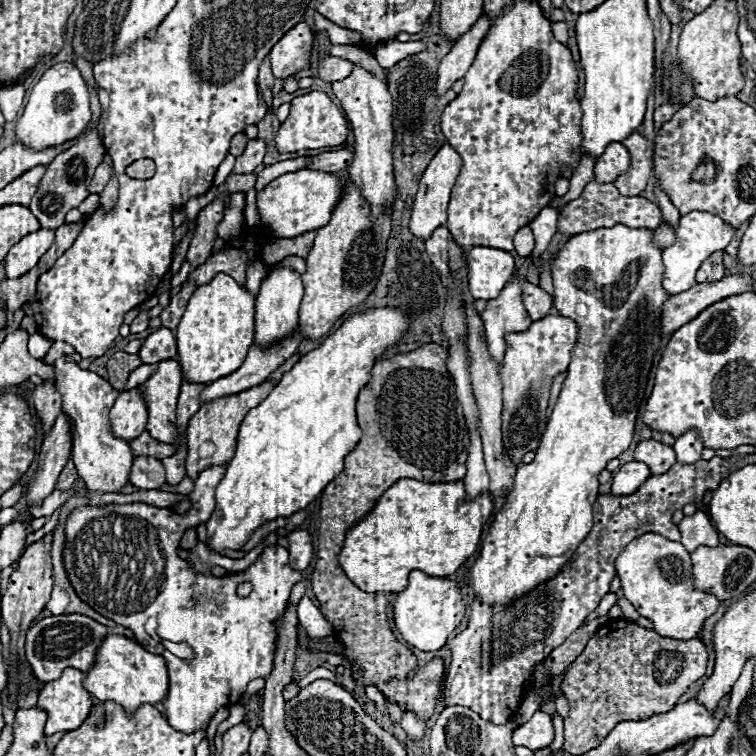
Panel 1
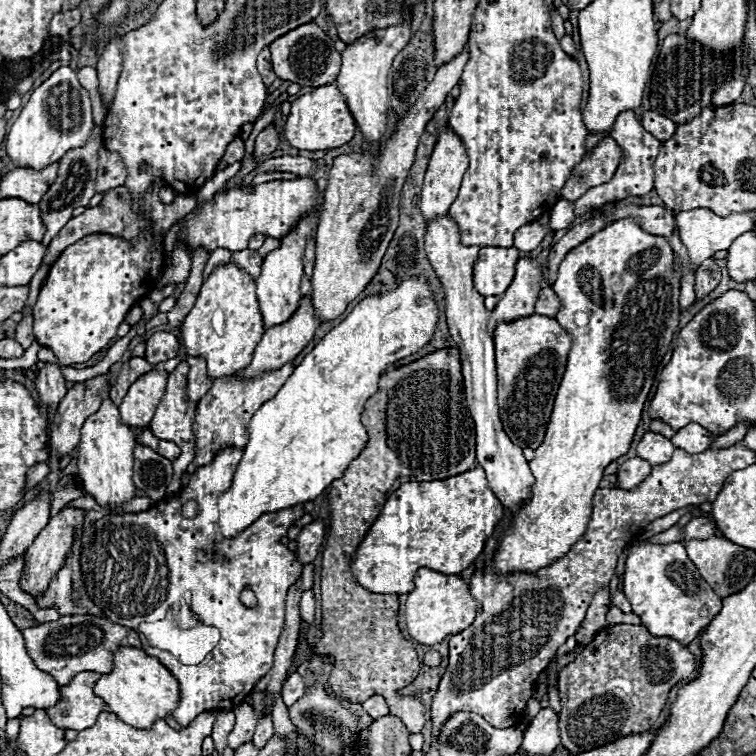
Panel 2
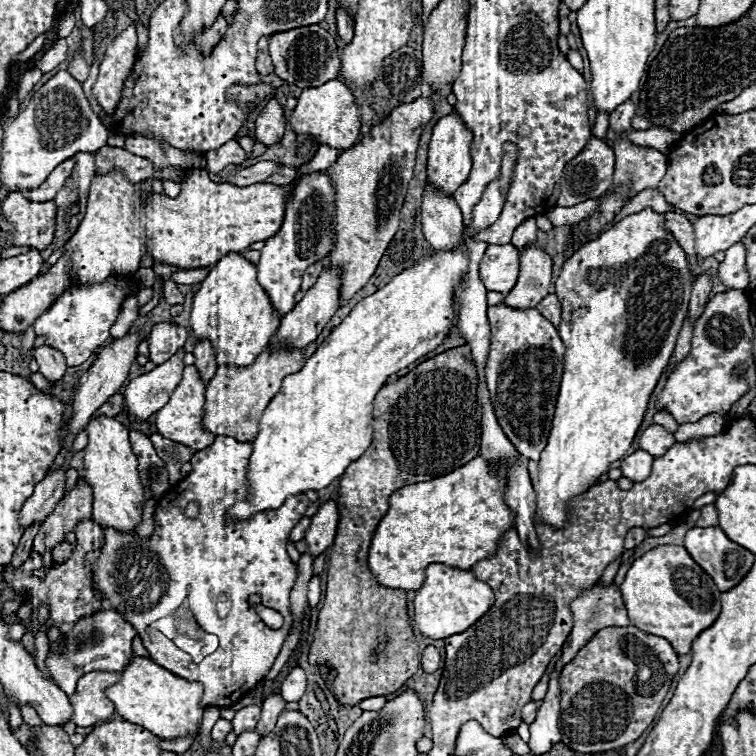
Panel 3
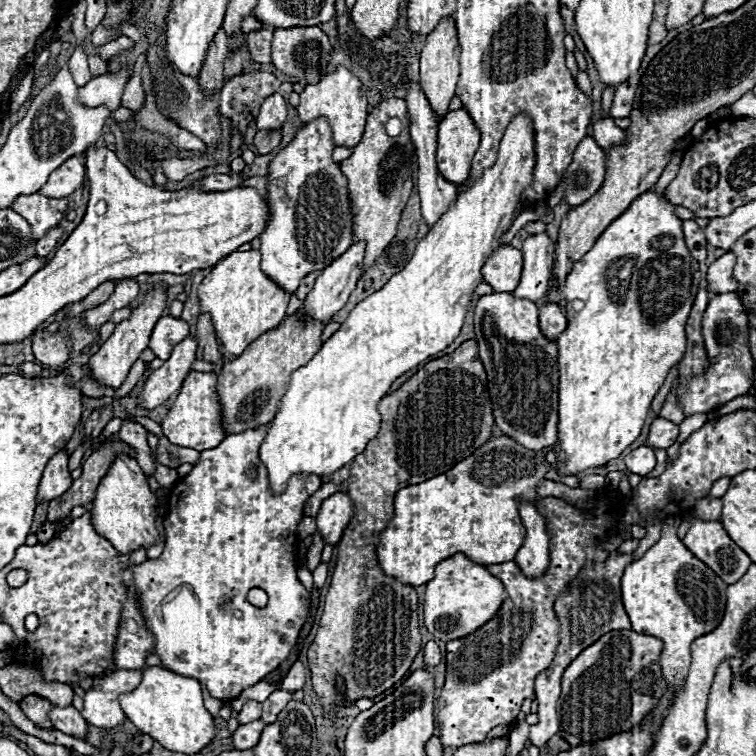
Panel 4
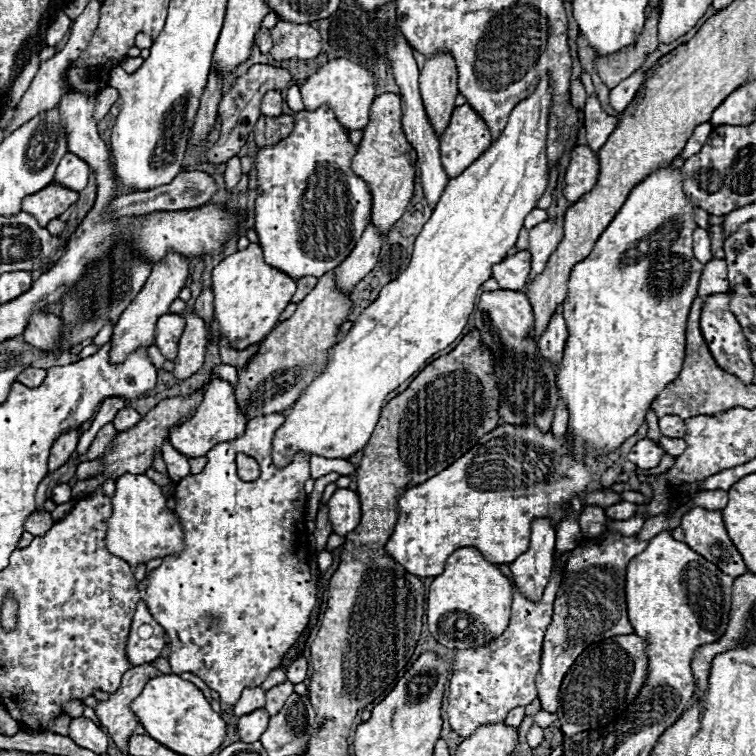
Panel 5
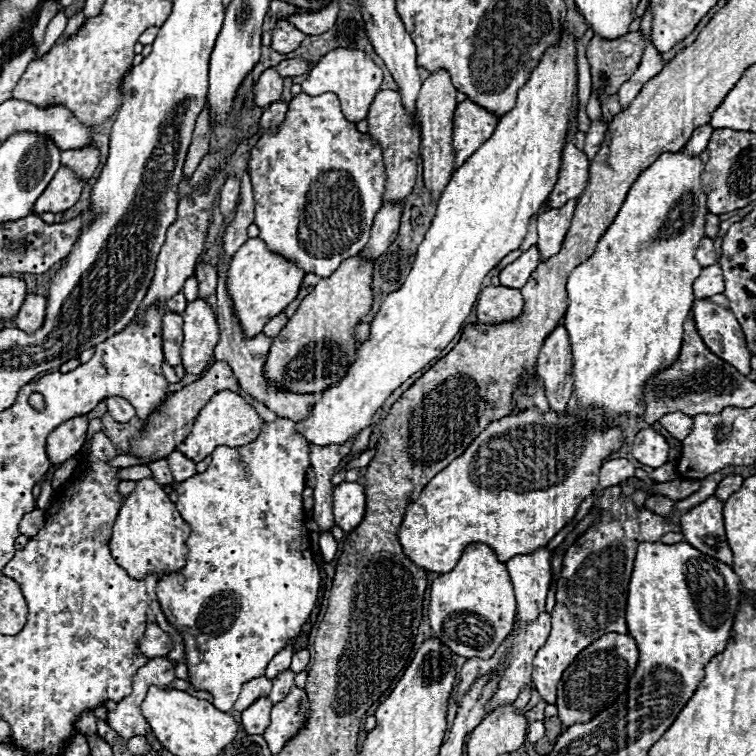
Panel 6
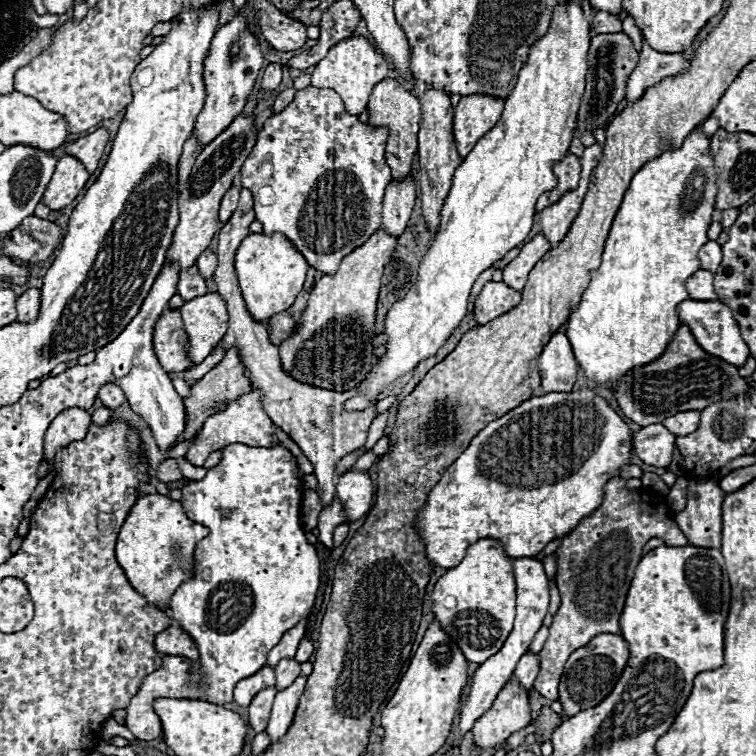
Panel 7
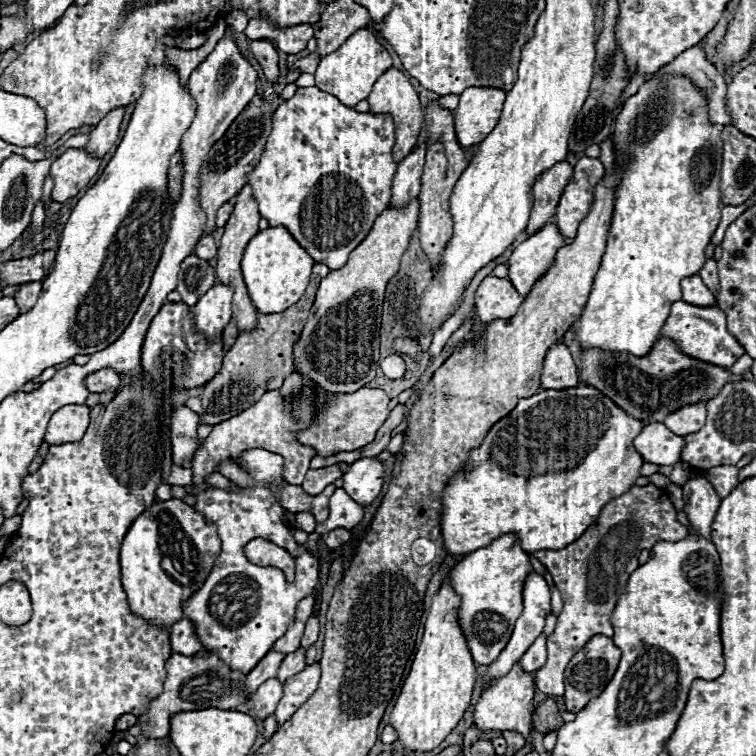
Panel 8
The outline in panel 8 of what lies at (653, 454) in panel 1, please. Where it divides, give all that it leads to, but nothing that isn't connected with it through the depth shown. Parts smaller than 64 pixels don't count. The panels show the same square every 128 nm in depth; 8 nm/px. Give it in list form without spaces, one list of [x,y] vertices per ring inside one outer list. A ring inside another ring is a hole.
[[[706,400],[686,404],[674,412],[670,412],[664,420],[666,428],[676,432],[678,436],[686,436],[692,432],[698,432],[706,422]]]

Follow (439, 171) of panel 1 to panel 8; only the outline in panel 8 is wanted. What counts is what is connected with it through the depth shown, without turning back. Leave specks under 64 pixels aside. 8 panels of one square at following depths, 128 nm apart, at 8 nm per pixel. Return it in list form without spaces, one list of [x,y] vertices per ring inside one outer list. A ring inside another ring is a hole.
[[[472,86],[460,94],[460,104],[454,112],[456,136],[462,148],[478,144],[492,132],[500,120],[506,92],[500,88]]]

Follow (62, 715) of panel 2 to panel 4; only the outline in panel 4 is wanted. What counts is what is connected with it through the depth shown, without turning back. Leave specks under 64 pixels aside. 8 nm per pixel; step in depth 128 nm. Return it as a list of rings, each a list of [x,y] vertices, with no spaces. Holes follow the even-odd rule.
[[[116,670],[112,676],[94,678],[92,690],[84,694],[82,716],[98,728],[118,728],[126,714],[120,708],[118,696],[132,692],[142,682],[142,670]]]

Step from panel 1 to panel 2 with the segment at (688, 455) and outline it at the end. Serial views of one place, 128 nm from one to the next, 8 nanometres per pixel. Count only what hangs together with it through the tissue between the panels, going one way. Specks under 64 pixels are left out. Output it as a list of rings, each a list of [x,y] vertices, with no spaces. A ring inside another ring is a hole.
[[[688,424],[672,436],[674,446],[684,448],[686,452],[704,452],[704,448],[710,448],[714,440],[716,440],[716,434],[712,434],[700,424]]]

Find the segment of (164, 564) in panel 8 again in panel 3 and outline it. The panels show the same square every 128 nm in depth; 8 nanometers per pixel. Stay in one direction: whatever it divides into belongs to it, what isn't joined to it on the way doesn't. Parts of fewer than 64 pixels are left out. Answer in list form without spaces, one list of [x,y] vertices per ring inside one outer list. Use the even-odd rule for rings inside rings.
[[[100,416],[86,426],[88,446],[84,456],[84,478],[94,490],[94,508],[90,520],[100,526],[110,526],[118,532],[134,532],[142,522],[142,508],[146,504],[144,488],[138,476],[138,460],[128,442],[128,428],[116,418]]]

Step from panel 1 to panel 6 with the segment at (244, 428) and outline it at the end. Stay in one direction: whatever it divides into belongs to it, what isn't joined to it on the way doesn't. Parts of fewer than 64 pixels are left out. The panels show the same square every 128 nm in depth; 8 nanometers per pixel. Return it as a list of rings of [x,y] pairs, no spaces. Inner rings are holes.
[[[562,30],[558,44],[546,48],[526,84],[518,90],[516,106],[500,116],[494,134],[452,174],[450,184],[438,200],[432,226],[426,232],[424,242],[418,246],[418,254],[408,278],[404,280],[402,288],[390,292],[384,298],[384,304],[370,322],[370,338],[358,348],[360,358],[350,366],[348,374],[338,382],[338,386],[326,388],[322,392],[320,402],[312,410],[312,418],[296,424],[308,442],[318,446],[344,444],[362,428],[370,426],[374,412],[386,402],[386,398],[412,374],[422,370],[430,360],[438,358],[450,340],[460,332],[464,320],[476,304],[486,274],[508,252],[520,248],[528,232],[530,218],[538,214],[558,182],[560,154],[576,96],[576,42],[578,38],[574,34]]]

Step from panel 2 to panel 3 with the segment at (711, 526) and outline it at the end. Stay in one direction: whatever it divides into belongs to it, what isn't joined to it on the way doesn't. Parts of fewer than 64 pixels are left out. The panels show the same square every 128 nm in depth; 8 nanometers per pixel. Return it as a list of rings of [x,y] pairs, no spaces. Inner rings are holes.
[[[708,504],[704,508],[700,508],[700,520],[696,522],[696,526],[706,528],[706,526],[716,526],[718,524],[718,510],[714,504]]]

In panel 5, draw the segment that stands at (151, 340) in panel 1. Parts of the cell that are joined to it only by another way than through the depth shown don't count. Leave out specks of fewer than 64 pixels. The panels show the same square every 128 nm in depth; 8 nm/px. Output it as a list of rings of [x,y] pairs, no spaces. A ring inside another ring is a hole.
[[[176,314],[160,316],[156,324],[156,340],[154,344],[160,348],[166,360],[174,360],[178,354],[178,340],[184,330],[184,318]]]

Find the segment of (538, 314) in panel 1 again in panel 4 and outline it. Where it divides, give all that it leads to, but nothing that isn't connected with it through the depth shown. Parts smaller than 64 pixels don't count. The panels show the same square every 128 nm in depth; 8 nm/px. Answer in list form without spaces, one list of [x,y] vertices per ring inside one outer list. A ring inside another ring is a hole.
[[[552,302],[540,304],[540,330],[546,340],[556,342],[560,334],[566,330],[566,318],[560,308]]]

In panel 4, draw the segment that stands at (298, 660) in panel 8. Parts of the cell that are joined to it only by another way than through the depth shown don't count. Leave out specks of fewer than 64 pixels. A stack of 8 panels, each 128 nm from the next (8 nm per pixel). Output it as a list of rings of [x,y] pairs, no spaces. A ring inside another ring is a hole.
[[[276,690],[276,692],[272,692],[272,696],[268,696],[268,700],[264,702],[262,720],[266,724],[272,724],[276,720],[276,716],[280,714],[280,710],[288,704],[288,700],[292,700],[292,692],[288,692],[288,690]]]

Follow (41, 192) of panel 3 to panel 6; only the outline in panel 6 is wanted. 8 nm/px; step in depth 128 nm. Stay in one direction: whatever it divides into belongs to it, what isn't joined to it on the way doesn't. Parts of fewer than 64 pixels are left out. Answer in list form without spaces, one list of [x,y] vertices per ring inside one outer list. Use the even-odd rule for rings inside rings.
[[[96,144],[62,152],[62,166],[68,166],[80,180],[88,180],[98,166],[100,150]]]

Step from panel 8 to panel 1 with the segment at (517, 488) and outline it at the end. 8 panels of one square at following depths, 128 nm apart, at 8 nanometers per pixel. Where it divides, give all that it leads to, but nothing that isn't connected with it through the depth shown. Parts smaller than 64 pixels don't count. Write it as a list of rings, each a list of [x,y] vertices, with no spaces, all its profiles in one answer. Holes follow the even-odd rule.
[[[402,478],[382,494],[364,520],[348,530],[338,558],[340,566],[364,592],[402,592],[408,586],[408,574],[412,570],[422,570],[438,578],[450,576],[478,550],[492,510],[490,492],[468,500],[462,480],[426,484]]]

